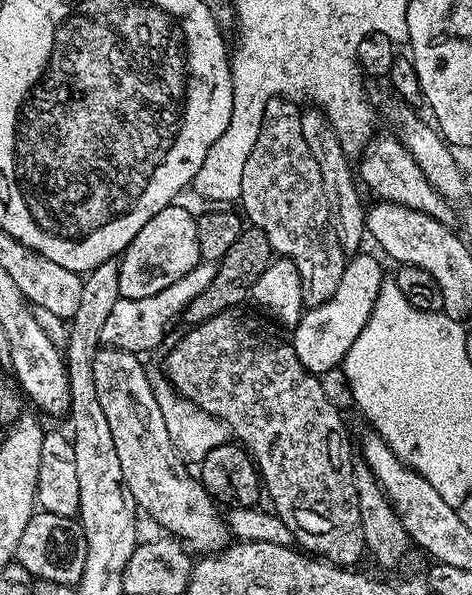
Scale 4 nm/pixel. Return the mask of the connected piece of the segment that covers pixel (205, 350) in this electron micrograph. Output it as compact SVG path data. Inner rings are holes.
M229 310L220 313L216 317L208 318L202 324L195 324L189 329L187 336L171 350L166 356L165 379L170 381L171 386L186 400L194 404L199 404L204 411L212 414L222 421L230 429L230 435L237 443L241 444L251 456L254 457L255 464L258 465L258 474L262 482L265 495L270 495L272 511L288 526L288 530L294 535L297 547L321 558L328 564L337 564L339 568L349 569L362 554L367 551L364 527L361 525L360 503L357 501L356 486L353 482L353 470L356 463L355 457L350 457L350 440L346 437L346 424L342 421L342 416L338 413L336 405L330 401L328 393L322 389L322 384L317 375L306 371L306 367L296 358L293 343L281 340L278 336L273 336L270 332L262 329L262 324L254 316L241 316L241 311Z

